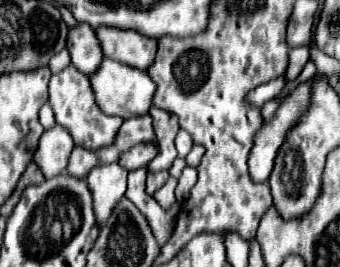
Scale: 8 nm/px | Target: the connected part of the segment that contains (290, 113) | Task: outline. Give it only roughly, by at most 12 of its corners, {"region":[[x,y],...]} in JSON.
{"region":[[310,82],[274,112],[254,136],[248,168],[266,182],[282,138],[306,110]]}

